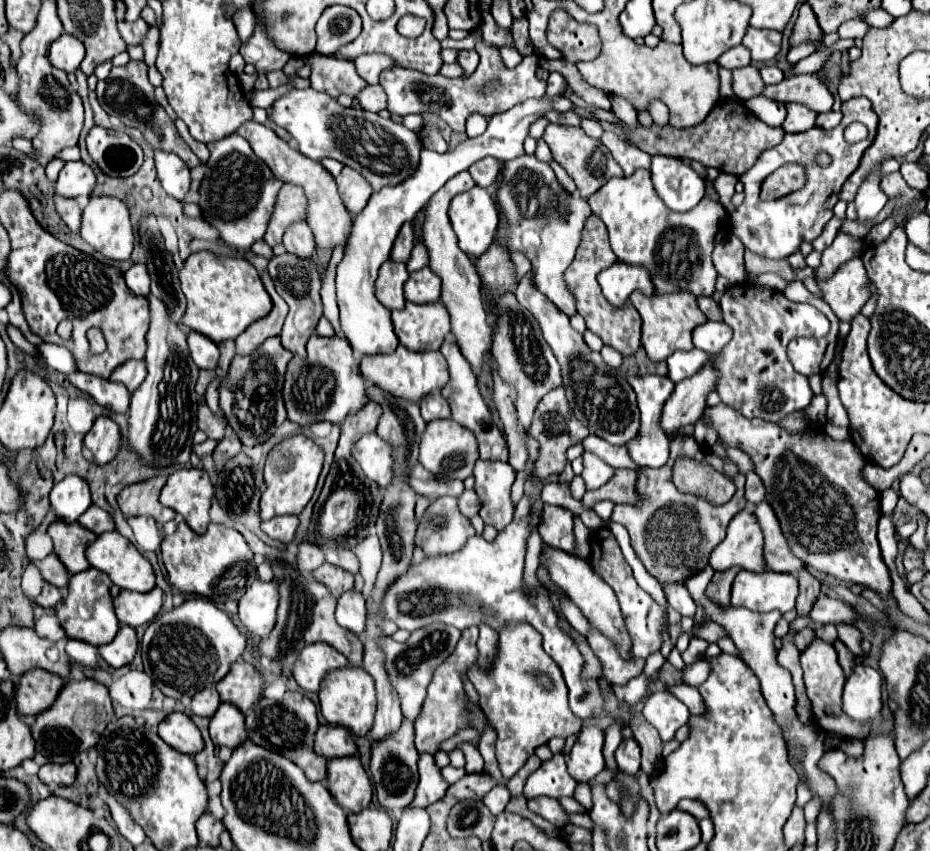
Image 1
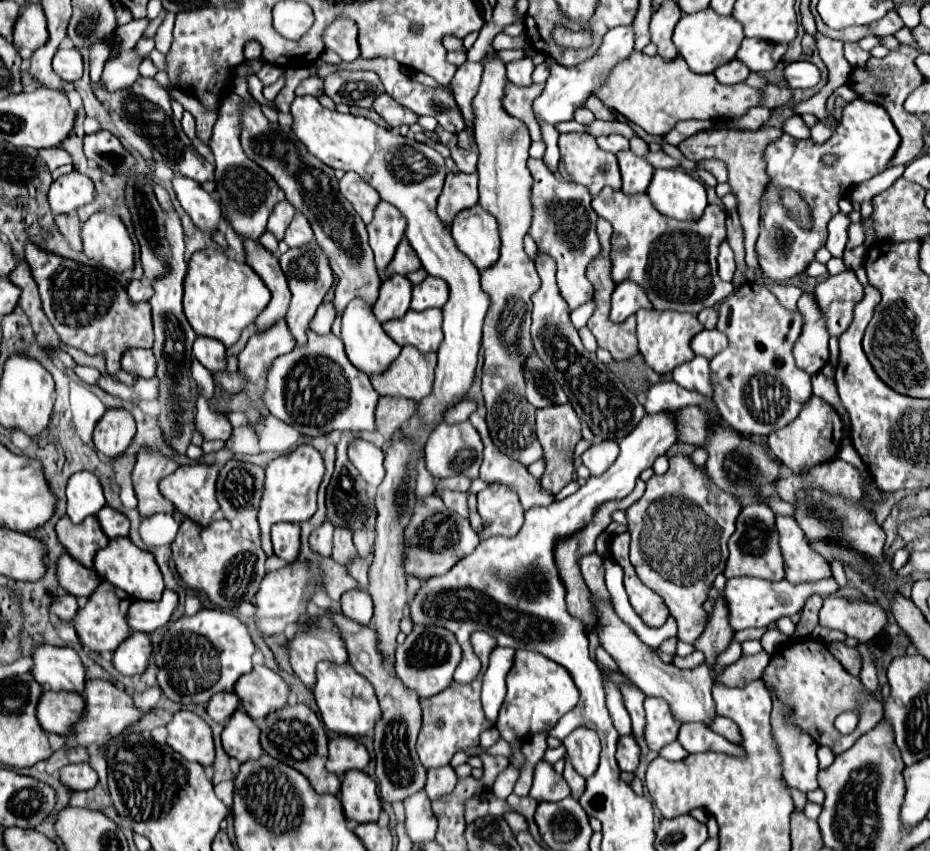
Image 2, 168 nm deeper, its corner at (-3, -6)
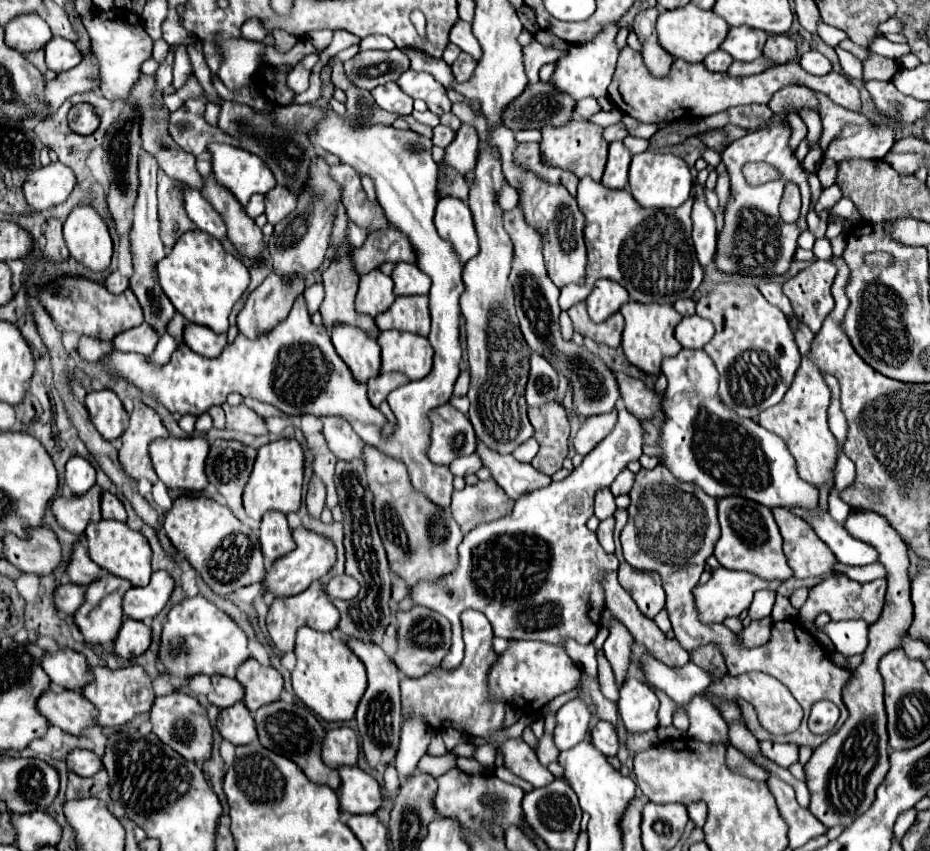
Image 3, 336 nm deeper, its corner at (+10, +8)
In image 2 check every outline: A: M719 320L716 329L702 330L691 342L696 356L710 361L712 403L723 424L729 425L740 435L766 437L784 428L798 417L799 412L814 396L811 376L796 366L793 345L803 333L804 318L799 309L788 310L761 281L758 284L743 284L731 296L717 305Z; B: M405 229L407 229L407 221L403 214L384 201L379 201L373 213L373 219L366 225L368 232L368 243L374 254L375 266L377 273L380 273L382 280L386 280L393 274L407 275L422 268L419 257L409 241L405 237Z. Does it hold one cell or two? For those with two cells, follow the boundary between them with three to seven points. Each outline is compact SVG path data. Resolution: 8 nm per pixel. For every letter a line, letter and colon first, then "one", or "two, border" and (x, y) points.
A: two, border (716, 329), (727, 338), (727, 344), (709, 360)
B: two, border (404, 236), (398, 242), (390, 262), (381, 273)

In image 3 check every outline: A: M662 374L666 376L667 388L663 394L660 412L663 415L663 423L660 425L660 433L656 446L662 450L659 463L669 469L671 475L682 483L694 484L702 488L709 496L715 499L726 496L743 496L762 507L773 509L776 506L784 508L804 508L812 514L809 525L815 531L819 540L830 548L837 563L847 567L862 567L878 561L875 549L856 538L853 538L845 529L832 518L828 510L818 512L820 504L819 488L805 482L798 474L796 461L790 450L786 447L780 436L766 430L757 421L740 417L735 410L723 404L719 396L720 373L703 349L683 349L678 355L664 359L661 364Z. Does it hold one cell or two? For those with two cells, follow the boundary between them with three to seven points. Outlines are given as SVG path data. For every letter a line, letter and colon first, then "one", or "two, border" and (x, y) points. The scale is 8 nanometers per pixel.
A: one

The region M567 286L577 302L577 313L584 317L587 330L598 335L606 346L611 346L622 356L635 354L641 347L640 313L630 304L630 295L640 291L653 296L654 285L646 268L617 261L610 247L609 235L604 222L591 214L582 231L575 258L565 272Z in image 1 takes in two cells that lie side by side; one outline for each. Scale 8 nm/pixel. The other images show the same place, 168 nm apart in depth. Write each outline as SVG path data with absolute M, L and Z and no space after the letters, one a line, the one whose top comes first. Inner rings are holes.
M593 213L584 223L582 241L578 245L572 264L566 269L565 279L577 302L577 313L584 317L587 330L593 335L598 335L606 346L611 346L622 356L628 357L641 347L640 313L631 304L621 308L612 306L602 293L602 287L597 280L602 270L610 268L616 262L616 256L610 247L608 230L604 222Z
M617 261L610 268L605 268L597 276L602 293L616 308L630 304L630 295L640 291L646 296L653 296L654 285L646 268Z

